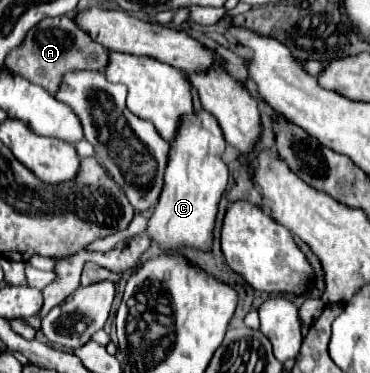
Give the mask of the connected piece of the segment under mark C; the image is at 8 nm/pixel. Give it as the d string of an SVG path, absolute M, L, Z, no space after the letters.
M194 110L194 114L180 116L176 138L170 144L164 190L146 228L148 236L156 240L162 250L170 252L182 246L210 250L218 202L228 180L228 166L222 160L224 150L226 140L222 128L208 110Z

